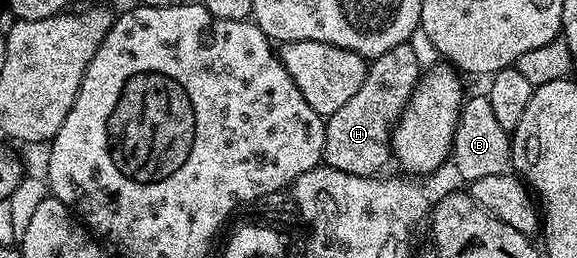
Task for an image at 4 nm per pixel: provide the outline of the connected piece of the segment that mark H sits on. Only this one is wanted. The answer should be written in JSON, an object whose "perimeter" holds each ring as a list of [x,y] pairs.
{"perimeter":[[[406,42],[375,56],[358,92],[338,112],[327,116],[323,141],[323,162],[327,166],[356,176],[375,176],[391,160],[391,131],[422,74],[420,59],[412,46]]]}

